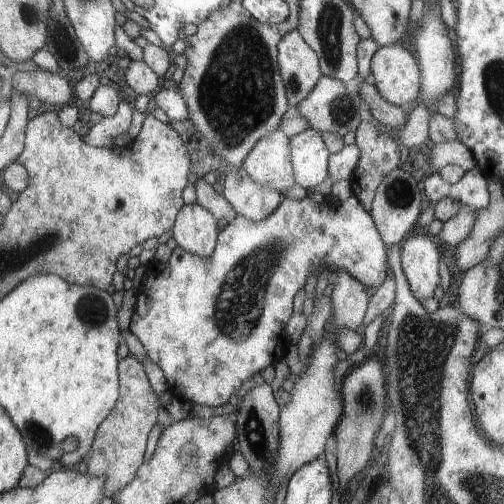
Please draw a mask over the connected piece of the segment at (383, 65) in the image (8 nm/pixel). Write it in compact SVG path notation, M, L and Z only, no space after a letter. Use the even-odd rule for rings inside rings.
M399 43L380 48L371 58L371 73L386 102L400 106L418 96L420 68L414 56Z

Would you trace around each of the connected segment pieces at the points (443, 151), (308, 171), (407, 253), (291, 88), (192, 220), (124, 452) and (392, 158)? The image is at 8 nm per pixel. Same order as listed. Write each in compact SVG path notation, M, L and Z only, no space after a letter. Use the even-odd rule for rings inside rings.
M452 140L452 142L436 142L429 151L426 151L429 163L435 168L441 169L447 164L453 164L470 170L477 165L476 158L470 148L466 148L462 142Z
M311 127L290 138L294 178L305 189L318 186L328 176L331 156L320 133Z
M411 232L399 244L401 252L401 267L411 285L412 294L419 300L432 297L438 276L438 258L440 252L436 244L424 236Z
M299 30L288 32L278 45L279 67L286 83L287 100L290 108L296 108L315 90L322 76L318 54L300 35Z
M186 204L175 219L172 237L181 250L206 259L217 246L218 224L210 211L195 204Z
M131 353L124 358L120 365L120 398L116 401L115 408L99 426L96 440L86 456L87 473L90 476L106 476L104 496L112 498L118 490L122 490L134 480L140 466L143 465L148 432L156 424L158 410L164 404L171 404L170 400L173 399L170 390L160 393L160 396L154 394L139 359Z
M360 122L355 130L355 143L358 150L360 150L360 160L358 160L358 166L350 176L350 186L352 186L353 194L359 198L369 212L380 182L404 160L400 155L400 143L389 135L380 134L374 125L375 122Z

